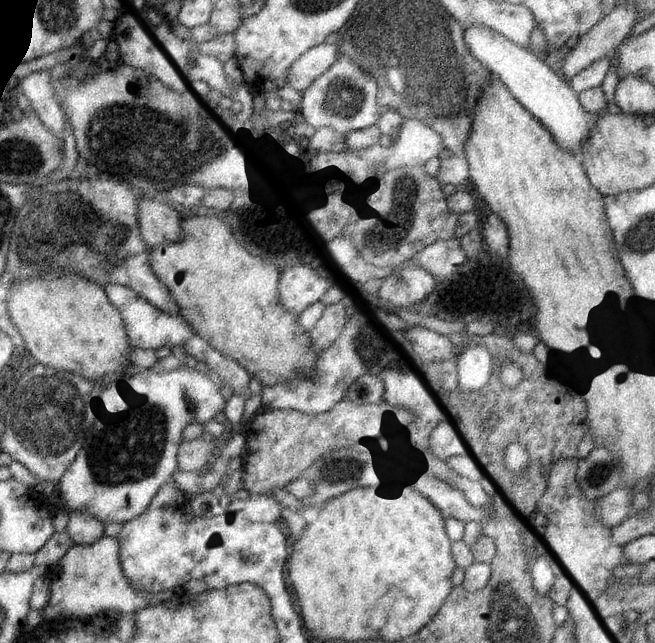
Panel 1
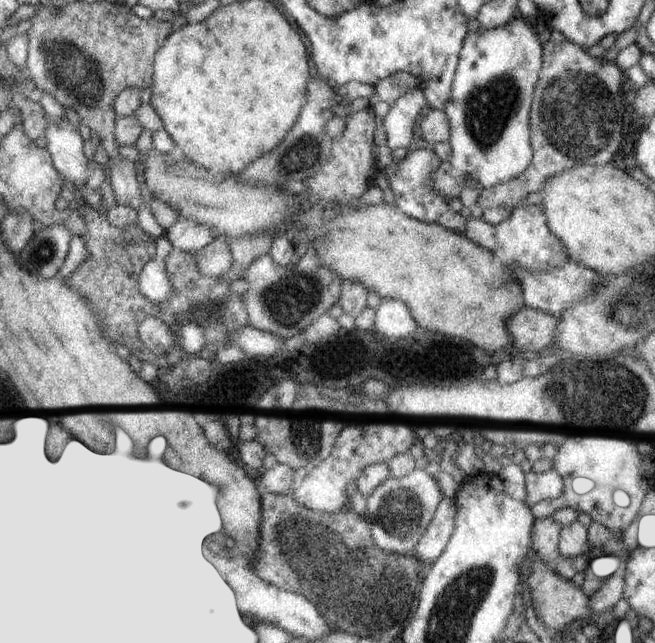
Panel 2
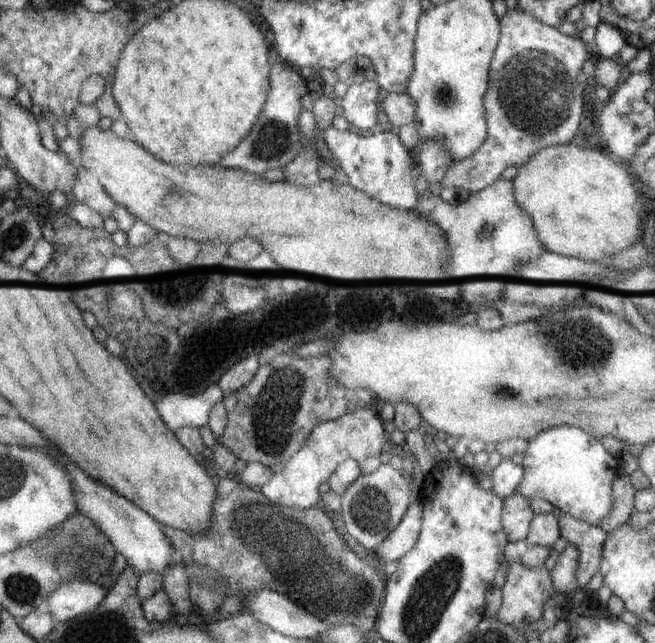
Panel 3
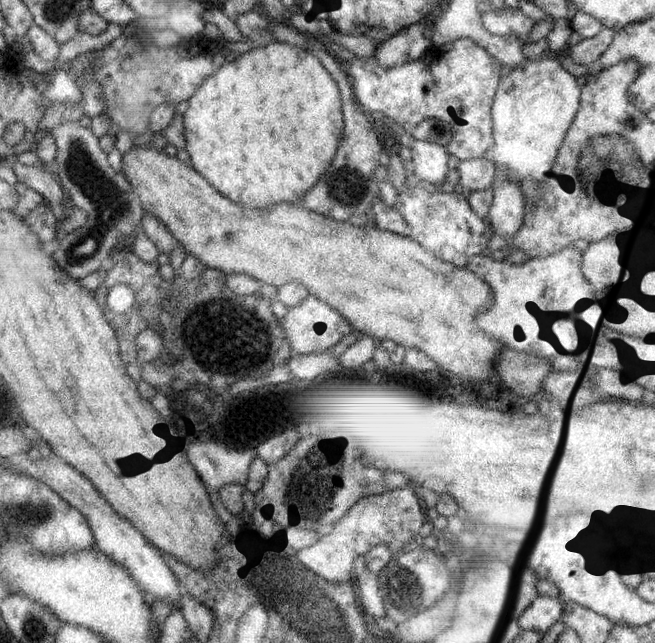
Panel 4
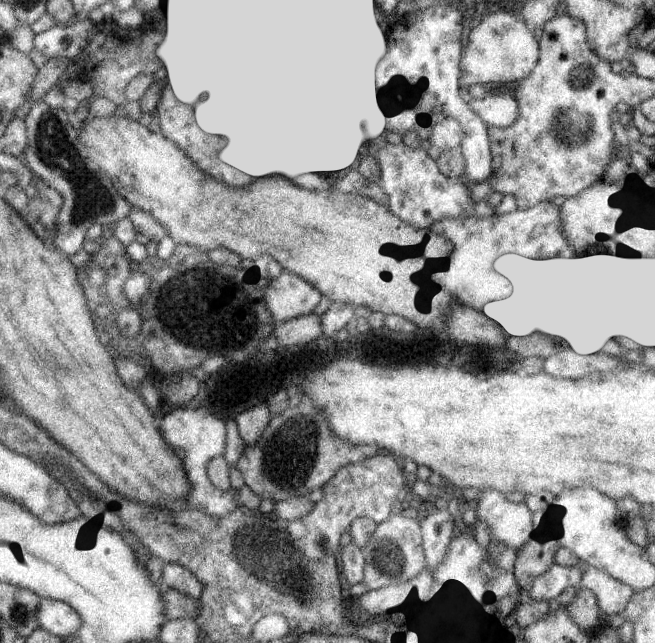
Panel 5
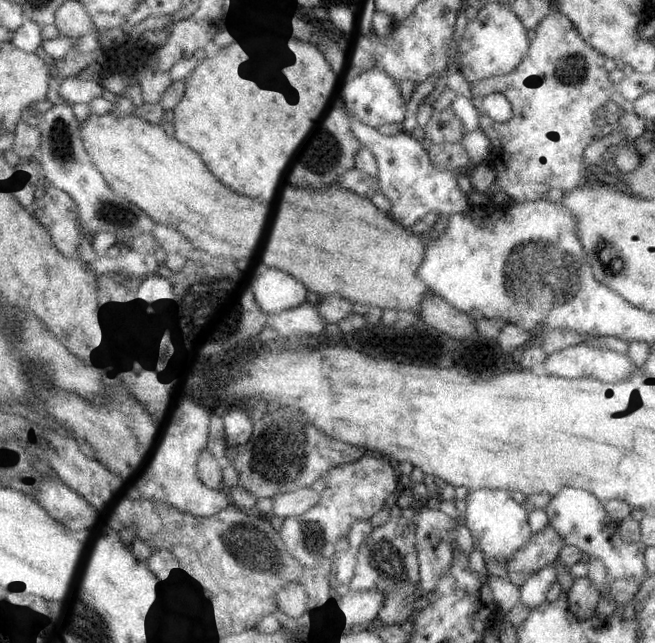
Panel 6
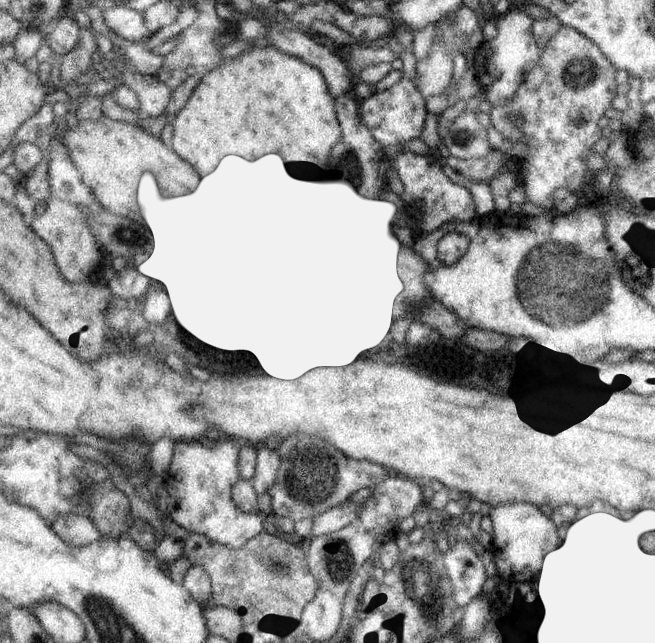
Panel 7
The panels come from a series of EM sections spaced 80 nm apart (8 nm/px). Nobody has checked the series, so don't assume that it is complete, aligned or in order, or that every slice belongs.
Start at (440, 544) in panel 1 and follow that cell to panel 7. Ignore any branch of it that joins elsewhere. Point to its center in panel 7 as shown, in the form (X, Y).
(260, 129)

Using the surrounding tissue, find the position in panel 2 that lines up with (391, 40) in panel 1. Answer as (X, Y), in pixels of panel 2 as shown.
(375, 580)

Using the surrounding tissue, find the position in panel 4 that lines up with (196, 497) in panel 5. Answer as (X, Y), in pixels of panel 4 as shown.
(213, 524)

